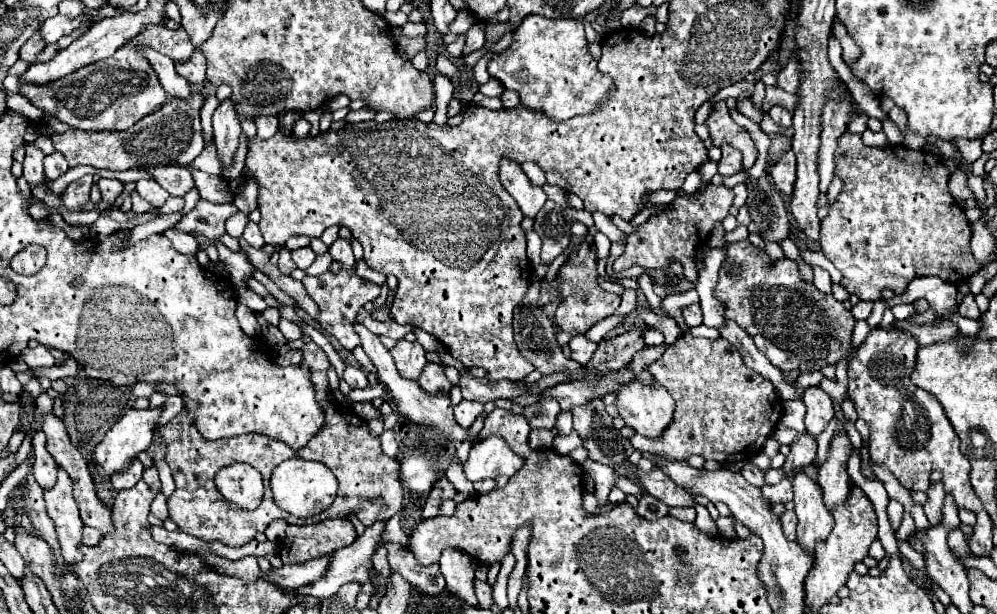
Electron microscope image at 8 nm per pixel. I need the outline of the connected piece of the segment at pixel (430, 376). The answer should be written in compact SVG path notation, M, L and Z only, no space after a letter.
M427 363L427 367L423 369L421 377L417 379L417 383L429 391L429 393L437 393L437 391L443 391L443 393L449 393L451 389L451 383L447 381L447 377L443 375L443 367L437 365L437 363Z

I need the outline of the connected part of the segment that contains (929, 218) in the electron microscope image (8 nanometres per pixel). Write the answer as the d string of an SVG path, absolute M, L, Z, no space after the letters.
M845 133L839 137L835 165L835 175L843 179L843 189L831 205L829 215L821 221L821 249L841 271L841 285L849 293L855 293L865 301L877 301L885 287L903 293L915 277L937 275L949 283L959 283L981 269L969 249L969 221L947 189L949 169L937 155L913 151L903 145L873 149L861 141L861 135Z

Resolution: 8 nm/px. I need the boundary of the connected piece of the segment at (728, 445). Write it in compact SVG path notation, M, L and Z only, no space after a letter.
M681 335L649 369L675 399L677 407L673 423L665 429L661 439L633 435L631 445L641 453L665 455L681 461L691 455L701 455L719 463L747 461L761 451L781 419L783 407L773 385L745 367L739 351L723 337L695 339L691 335Z

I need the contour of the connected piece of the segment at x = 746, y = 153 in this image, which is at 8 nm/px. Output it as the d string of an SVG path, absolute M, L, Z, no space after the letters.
M725 101L717 103L717 107L711 111L706 124L709 125L709 134L710 138L714 140L714 146L720 147L720 143L727 143L735 149L739 149L743 153L745 169L749 169L755 163L755 159L757 159L755 143L753 143L749 131L733 121Z

